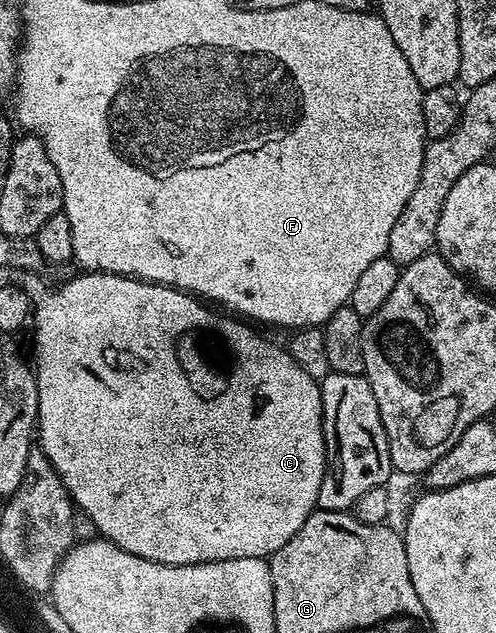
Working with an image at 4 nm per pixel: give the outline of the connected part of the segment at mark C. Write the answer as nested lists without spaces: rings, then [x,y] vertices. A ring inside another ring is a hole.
[[[83,271],[78,275],[82,276],[76,276],[67,284],[60,285],[55,292],[48,293],[39,304],[37,301],[32,312],[35,344],[35,361],[33,360],[33,363],[36,365],[36,379],[38,381],[36,440],[40,445],[40,451],[48,458],[48,462],[52,462],[56,474],[62,479],[67,490],[70,491],[70,498],[74,501],[77,511],[81,515],[83,512],[102,531],[99,533],[105,539],[112,541],[124,550],[128,550],[128,554],[136,554],[140,558],[148,558],[152,562],[184,566],[185,564],[220,562],[232,558],[269,558],[273,556],[276,550],[280,550],[280,546],[284,546],[284,542],[288,542],[292,538],[292,534],[296,534],[296,530],[300,530],[300,526],[304,526],[306,519],[318,508],[320,482],[326,473],[326,436],[322,432],[322,389],[319,381],[312,379],[305,370],[300,370],[300,366],[296,366],[296,358],[292,358],[290,351],[283,345],[281,348],[280,345],[273,344],[272,341],[265,340],[262,336],[257,336],[250,329],[253,327],[249,323],[207,306],[201,299],[195,298],[191,293],[182,291],[181,288],[169,288],[166,284],[152,284],[148,280],[133,276],[117,276],[115,272]]]

